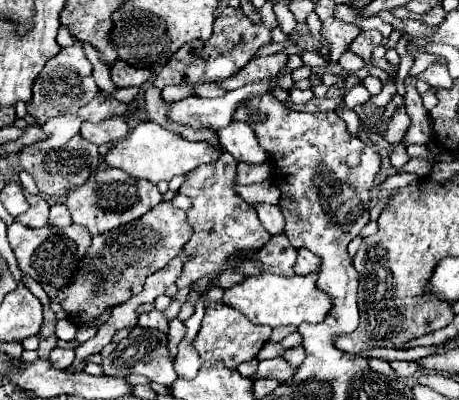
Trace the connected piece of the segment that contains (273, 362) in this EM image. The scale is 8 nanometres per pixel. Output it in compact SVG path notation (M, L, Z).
M282 357L266 359L258 363L258 369L254 373L254 379L276 379L280 383L288 381L294 375L294 367L288 365Z

